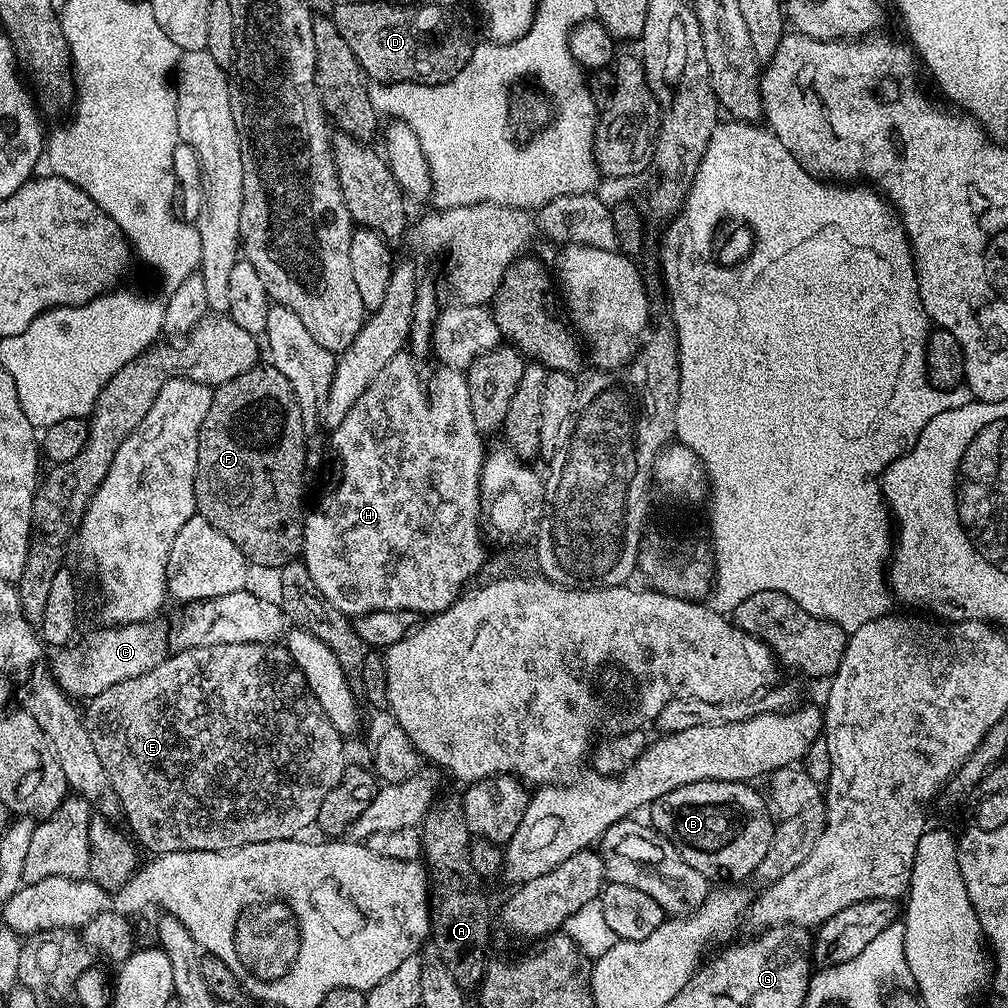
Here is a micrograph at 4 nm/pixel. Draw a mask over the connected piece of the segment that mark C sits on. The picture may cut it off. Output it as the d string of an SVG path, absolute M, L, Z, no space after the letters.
M155 623L121 624L108 629L93 644L85 648L69 647L57 651L56 661L50 665L51 675L63 692L72 698L100 696L102 690L130 678L152 672L166 658L164 652L164 632L155 628Z

